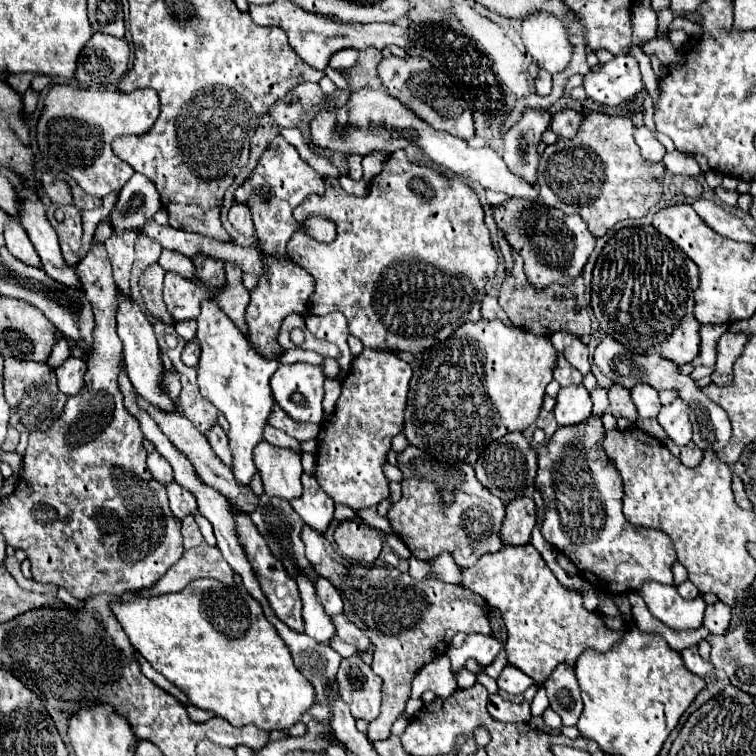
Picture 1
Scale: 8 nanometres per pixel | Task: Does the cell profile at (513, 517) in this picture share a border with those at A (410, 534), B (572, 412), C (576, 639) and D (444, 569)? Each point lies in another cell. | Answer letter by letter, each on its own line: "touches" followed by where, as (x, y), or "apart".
A: touches (502, 523)
B: apart
C: touches (516, 545)
D: apart

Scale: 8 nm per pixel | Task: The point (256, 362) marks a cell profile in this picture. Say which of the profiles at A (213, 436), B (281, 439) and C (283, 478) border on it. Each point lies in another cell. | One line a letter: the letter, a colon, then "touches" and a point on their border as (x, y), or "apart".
A: touches (229, 448)
B: touches (263, 430)
C: touches (253, 456)

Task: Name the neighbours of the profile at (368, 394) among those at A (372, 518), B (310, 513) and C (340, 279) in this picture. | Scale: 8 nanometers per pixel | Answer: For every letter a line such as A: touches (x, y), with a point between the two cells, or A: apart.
A: touches (366, 507)
B: touches (324, 489)
C: touches (380, 348)

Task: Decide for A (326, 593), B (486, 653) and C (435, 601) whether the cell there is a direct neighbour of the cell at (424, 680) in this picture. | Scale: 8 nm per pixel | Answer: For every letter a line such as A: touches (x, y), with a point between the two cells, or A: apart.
A: apart
B: touches (450, 665)
C: touches (416, 674)

